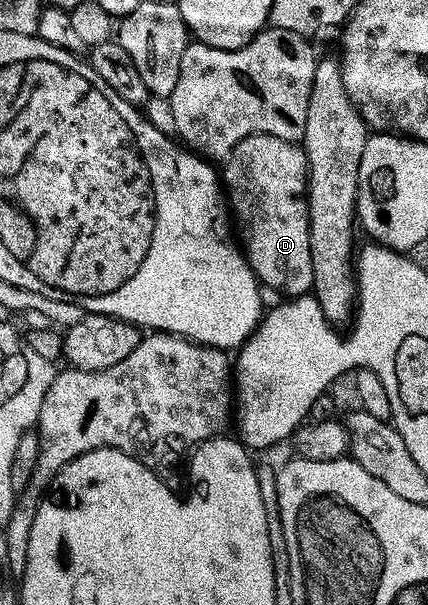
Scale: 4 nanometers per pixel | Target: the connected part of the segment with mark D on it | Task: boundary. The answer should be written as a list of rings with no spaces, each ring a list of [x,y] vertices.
[[[247,136],[242,142],[234,146],[232,153],[223,161],[222,167],[222,188],[226,193],[226,204],[236,215],[235,227],[238,229],[238,240],[242,245],[242,251],[248,257],[248,265],[255,272],[257,281],[265,289],[273,288],[276,292],[285,292],[285,297],[302,296],[312,292],[312,258],[310,256],[310,230],[308,229],[308,159],[304,153],[303,147],[299,143],[289,142],[273,136]]]

